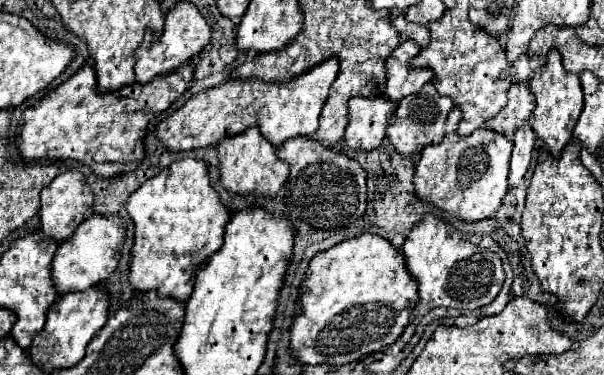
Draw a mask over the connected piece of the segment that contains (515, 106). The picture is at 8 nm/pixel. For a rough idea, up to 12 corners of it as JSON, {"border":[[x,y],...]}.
{"border":[[529,84],[509,88],[507,106],[485,126],[513,140],[533,114]]}

